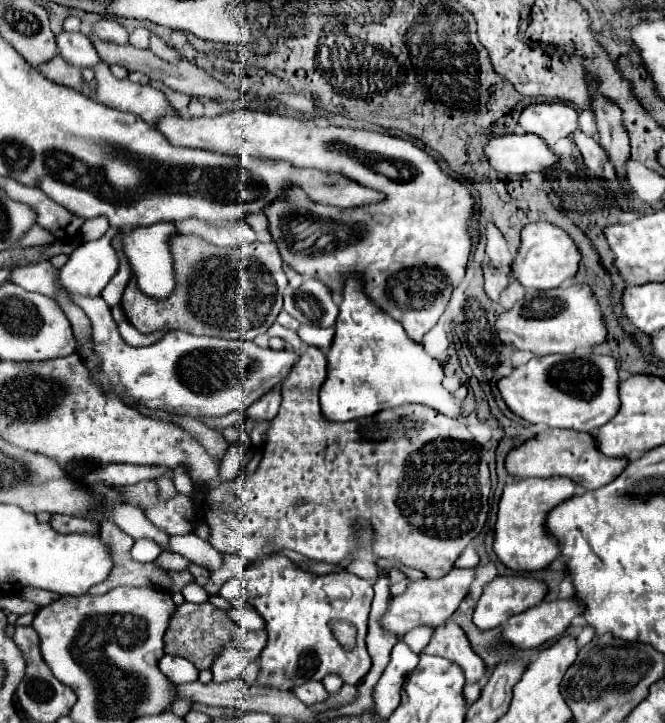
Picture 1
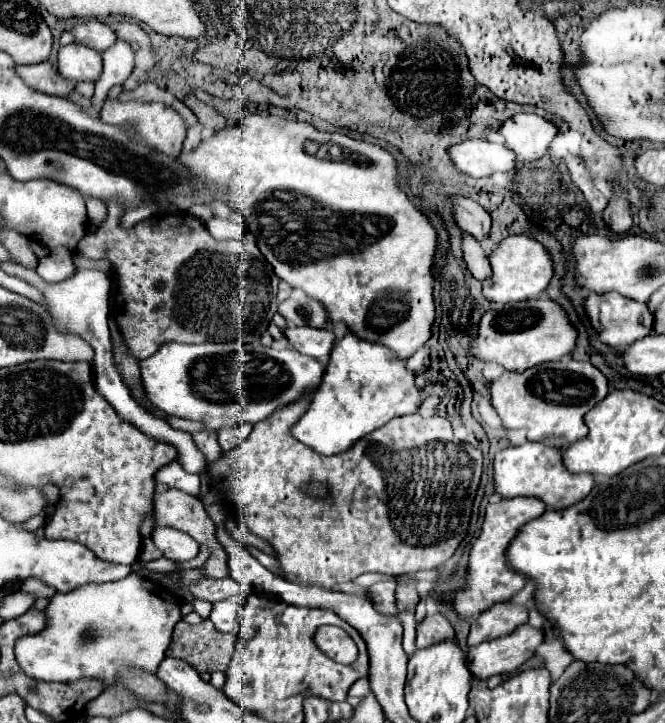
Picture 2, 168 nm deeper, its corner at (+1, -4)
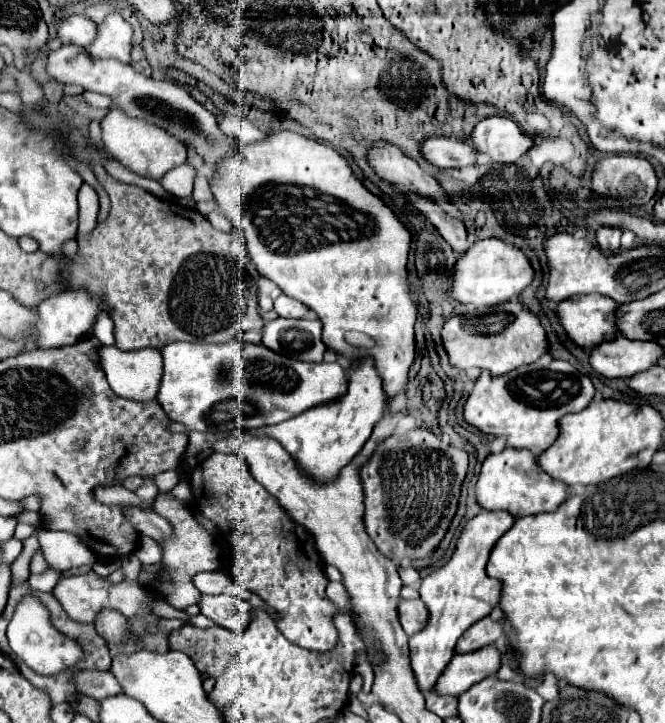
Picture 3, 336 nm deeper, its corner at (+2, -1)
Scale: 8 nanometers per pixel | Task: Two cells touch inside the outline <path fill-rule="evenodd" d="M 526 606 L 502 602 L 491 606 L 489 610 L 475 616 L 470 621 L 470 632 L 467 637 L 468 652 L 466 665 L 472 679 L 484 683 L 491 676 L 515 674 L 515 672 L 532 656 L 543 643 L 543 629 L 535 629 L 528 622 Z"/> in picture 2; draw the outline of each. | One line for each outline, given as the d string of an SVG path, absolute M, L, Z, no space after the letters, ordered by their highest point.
M509 601L491 606L470 621L467 646L475 647L482 642L512 634L518 626L528 622L528 612L526 606L515 605Z
M528 623L518 626L512 634L501 636L494 640L482 642L475 647L468 647L466 652L466 665L472 679L484 683L491 676L515 674L515 672L532 656L536 655L536 649L544 640L543 629L535 629Z

